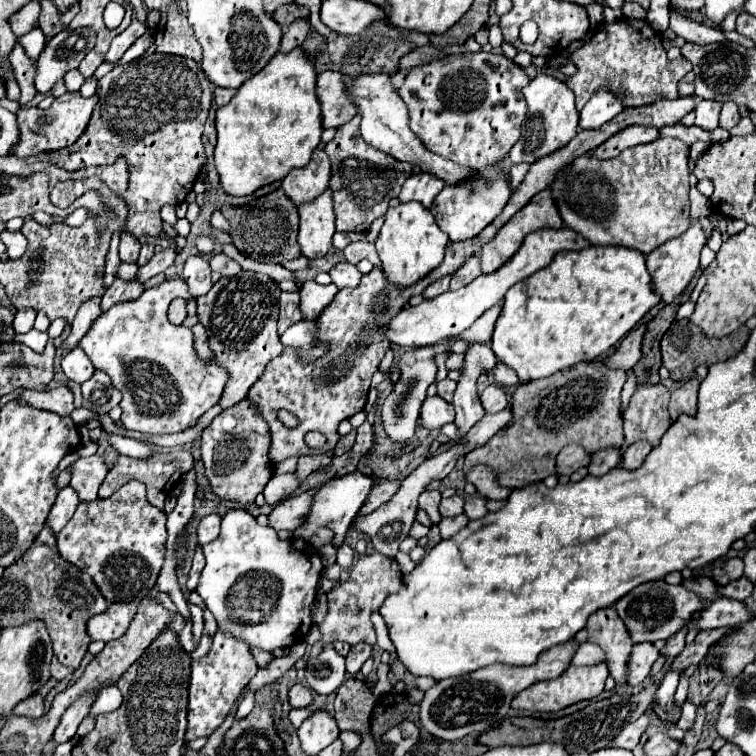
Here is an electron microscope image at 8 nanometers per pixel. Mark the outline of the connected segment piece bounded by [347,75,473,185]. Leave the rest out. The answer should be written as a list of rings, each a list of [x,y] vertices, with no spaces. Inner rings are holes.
[[[361,75],[355,79],[355,83],[349,89],[349,95],[351,99],[359,105],[359,113],[361,113],[361,135],[363,139],[373,145],[375,149],[395,157],[395,159],[401,159],[401,161],[407,161],[407,163],[413,163],[417,165],[421,171],[427,171],[427,173],[435,173],[437,177],[445,179],[447,183],[459,183],[463,179],[469,179],[473,175],[473,169],[467,169],[467,167],[459,167],[455,163],[451,163],[449,159],[443,159],[435,153],[429,153],[429,149],[423,145],[423,141],[409,129],[407,121],[407,107],[403,105],[399,93],[393,89],[391,81],[387,75]]]

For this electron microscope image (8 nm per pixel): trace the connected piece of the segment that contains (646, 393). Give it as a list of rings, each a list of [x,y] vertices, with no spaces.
[[[663,383],[639,385],[623,413],[625,419],[625,441],[627,445],[637,439],[647,439],[657,445],[663,433],[671,425],[667,403],[671,389]]]

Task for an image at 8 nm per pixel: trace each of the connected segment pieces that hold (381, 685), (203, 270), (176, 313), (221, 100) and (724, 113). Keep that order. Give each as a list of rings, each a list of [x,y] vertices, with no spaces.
[[[379,663],[379,667],[377,667],[377,683],[373,687],[373,695],[375,697],[391,691],[391,683],[387,679],[387,673],[389,673],[389,665],[387,663]]]
[[[191,255],[185,261],[183,279],[189,285],[191,295],[195,295],[195,297],[205,295],[211,289],[211,285],[213,285],[211,283],[211,267],[209,267],[209,261],[205,257],[201,257],[201,255]]]
[[[175,298],[168,309],[169,321],[175,325],[182,324],[187,318],[187,301],[183,298]]]
[[[217,87],[214,93],[214,101],[218,107],[226,105],[233,98],[237,90]]]
[[[731,101],[723,103],[723,109],[721,109],[721,123],[719,123],[719,127],[723,127],[723,129],[729,131],[729,129],[733,129],[739,121],[741,121],[741,115],[739,115],[739,111],[737,111],[737,105],[731,103]]]

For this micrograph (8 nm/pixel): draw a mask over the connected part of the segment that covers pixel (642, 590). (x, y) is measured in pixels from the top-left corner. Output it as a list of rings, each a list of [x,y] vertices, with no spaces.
[[[649,581],[639,587],[635,587],[631,593],[621,597],[621,619],[625,627],[631,633],[631,639],[635,643],[643,641],[659,641],[659,639],[669,639],[675,635],[681,627],[687,625],[691,615],[697,609],[703,609],[703,601],[687,591],[683,585],[669,585],[665,581]]]

